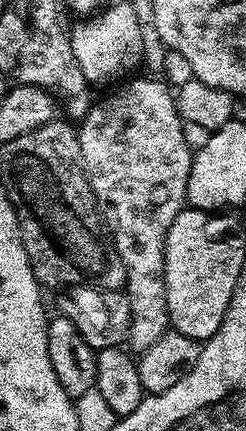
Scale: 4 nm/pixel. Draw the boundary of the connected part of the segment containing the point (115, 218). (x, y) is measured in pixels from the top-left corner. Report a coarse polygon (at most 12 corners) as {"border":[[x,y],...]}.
{"border":[[128,78],[78,124],[142,353],[171,322],[193,153],[172,88]]}

